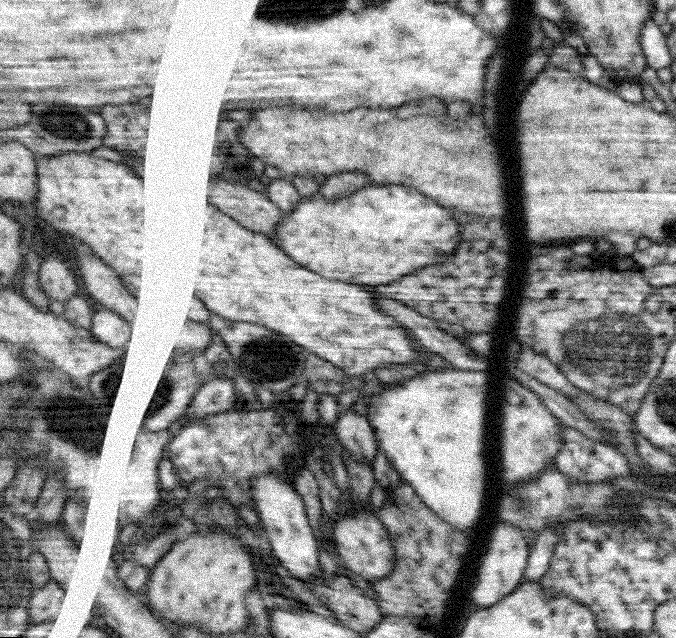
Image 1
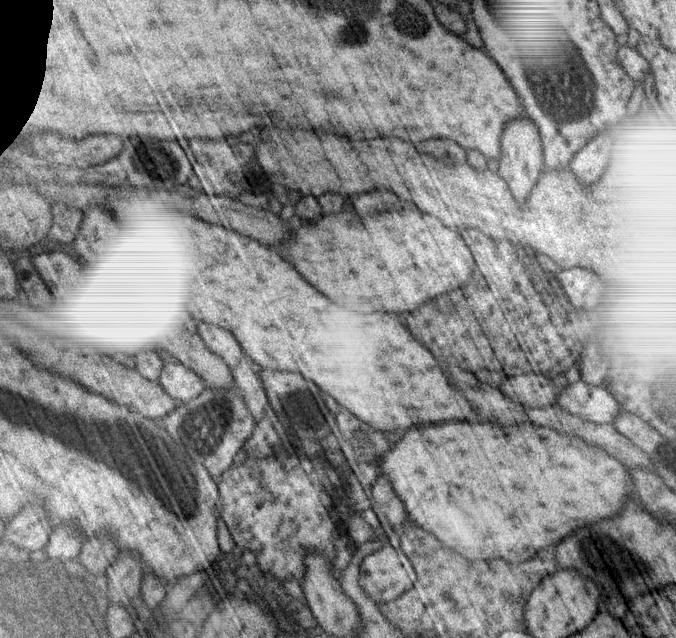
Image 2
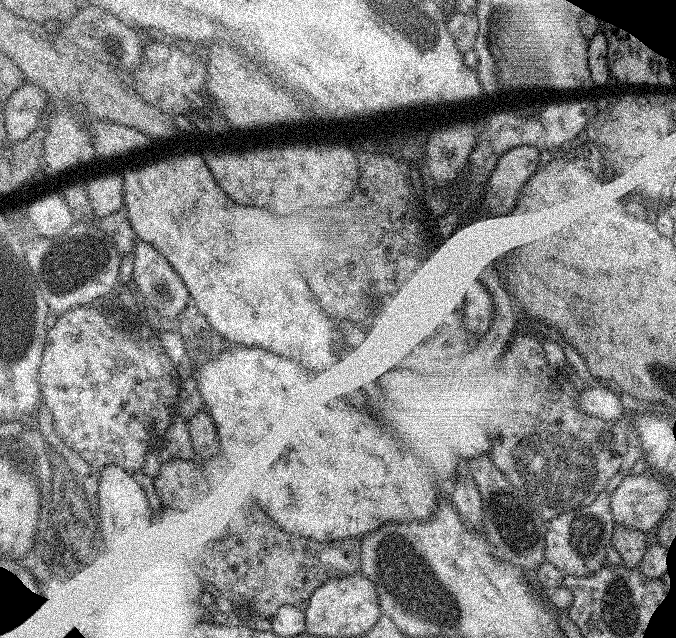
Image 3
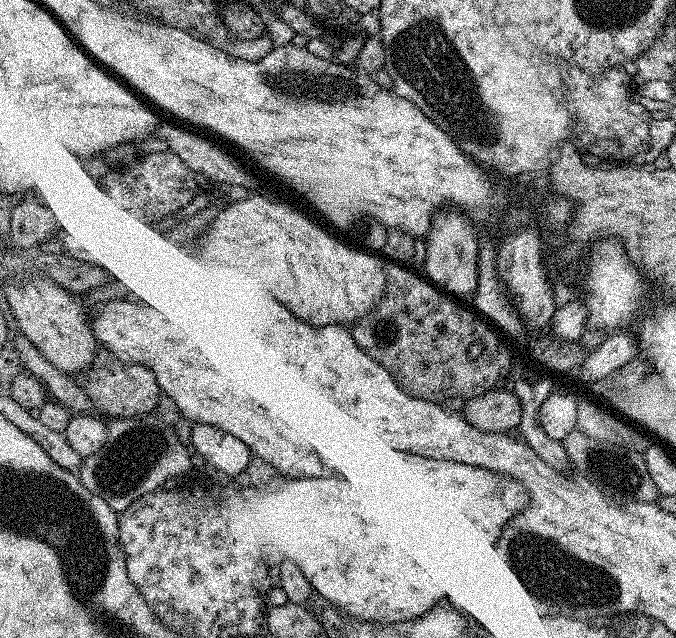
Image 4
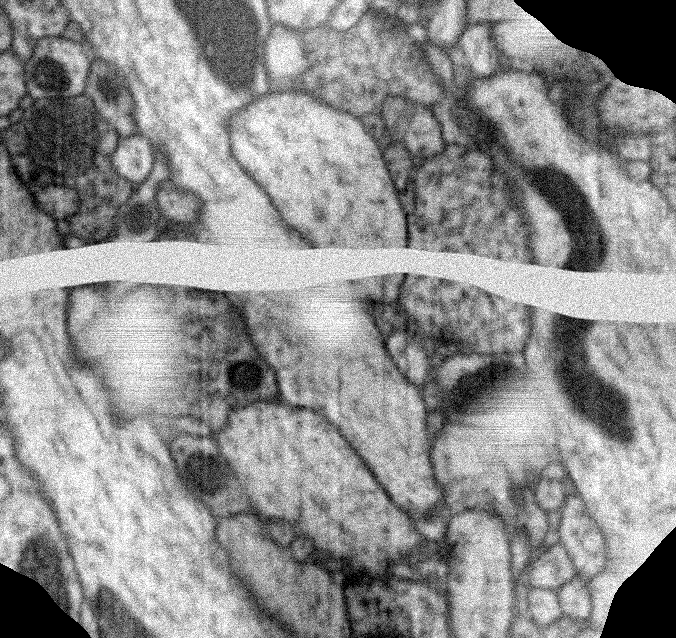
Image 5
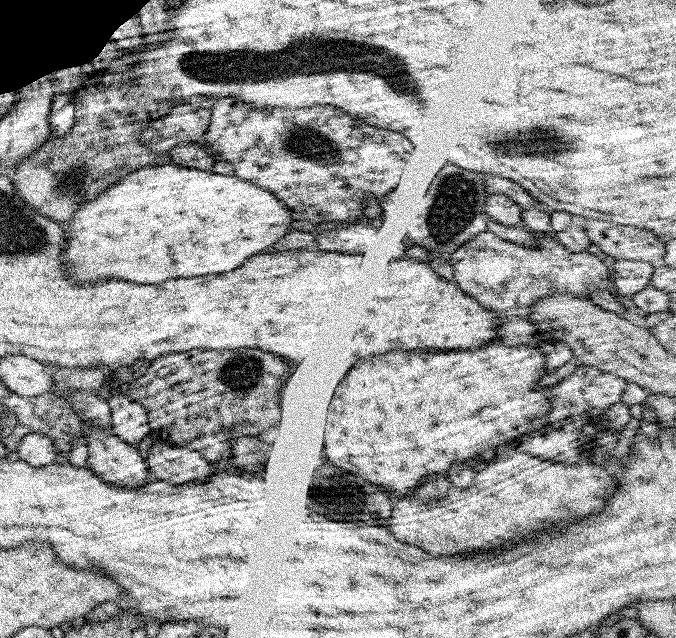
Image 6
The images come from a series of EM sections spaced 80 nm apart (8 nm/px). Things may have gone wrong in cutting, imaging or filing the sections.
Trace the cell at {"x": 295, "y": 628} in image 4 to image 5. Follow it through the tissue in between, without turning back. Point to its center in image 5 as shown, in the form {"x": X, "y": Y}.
{"x": 414, "y": 124}

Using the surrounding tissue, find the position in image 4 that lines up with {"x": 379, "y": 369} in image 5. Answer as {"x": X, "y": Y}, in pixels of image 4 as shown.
{"x": 245, "y": 420}

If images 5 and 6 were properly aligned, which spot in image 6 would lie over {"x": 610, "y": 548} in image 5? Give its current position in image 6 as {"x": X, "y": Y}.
{"x": 653, "y": 229}

